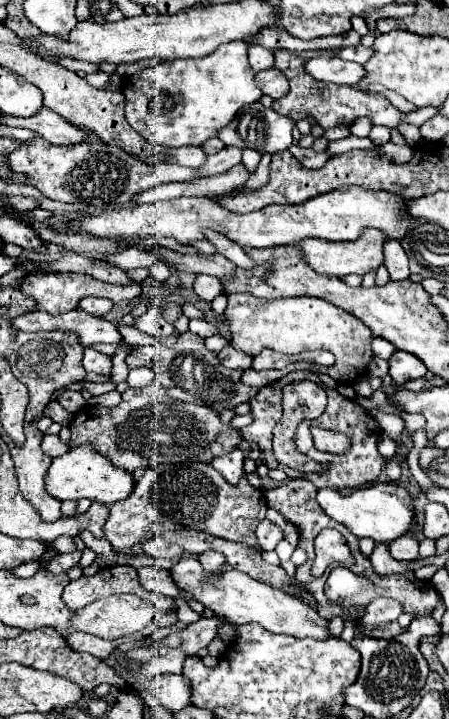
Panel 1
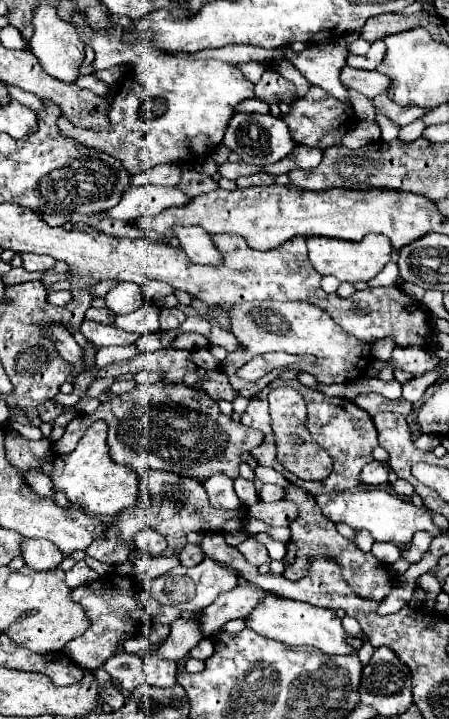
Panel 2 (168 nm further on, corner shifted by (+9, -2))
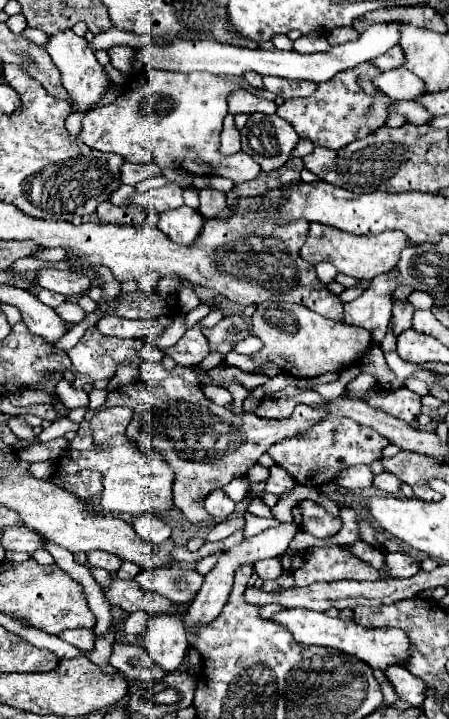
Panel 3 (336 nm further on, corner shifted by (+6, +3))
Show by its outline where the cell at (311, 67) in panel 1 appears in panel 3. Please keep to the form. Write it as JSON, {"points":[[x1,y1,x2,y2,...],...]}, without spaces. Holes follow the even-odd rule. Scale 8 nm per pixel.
{"points":[[404,68,380,72,376,78,372,78,372,84,392,100,410,100,416,98,416,94,426,92,420,78]]}

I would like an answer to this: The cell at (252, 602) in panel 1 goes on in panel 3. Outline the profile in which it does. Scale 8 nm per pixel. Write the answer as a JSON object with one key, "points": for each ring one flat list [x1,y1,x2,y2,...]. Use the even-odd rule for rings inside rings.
{"points":[[286,608,276,612,272,620,284,626,298,644,336,648,340,652,348,652,368,662,372,668,386,670,386,666,390,664,400,664,400,658,408,658,408,636,400,628,364,628,364,626,358,626,354,620,344,620,340,616,330,618,324,612,316,612,308,608]]}

